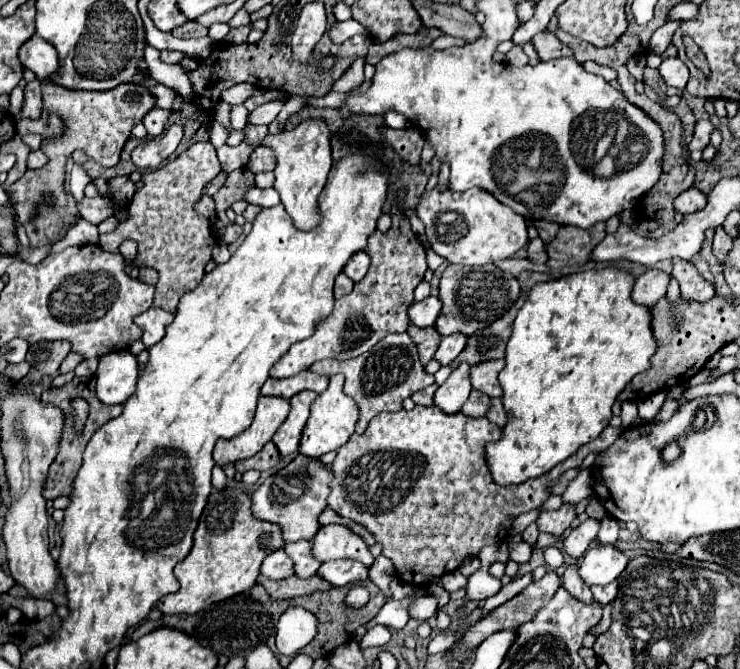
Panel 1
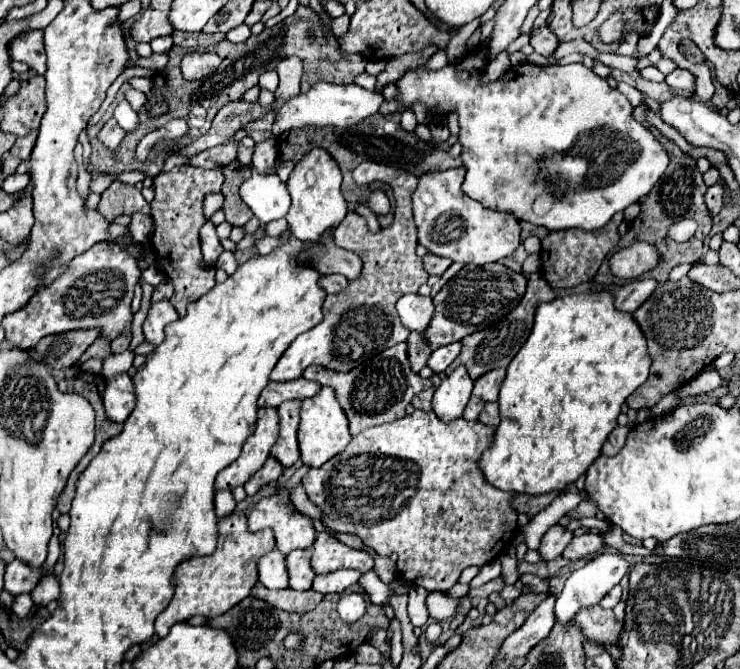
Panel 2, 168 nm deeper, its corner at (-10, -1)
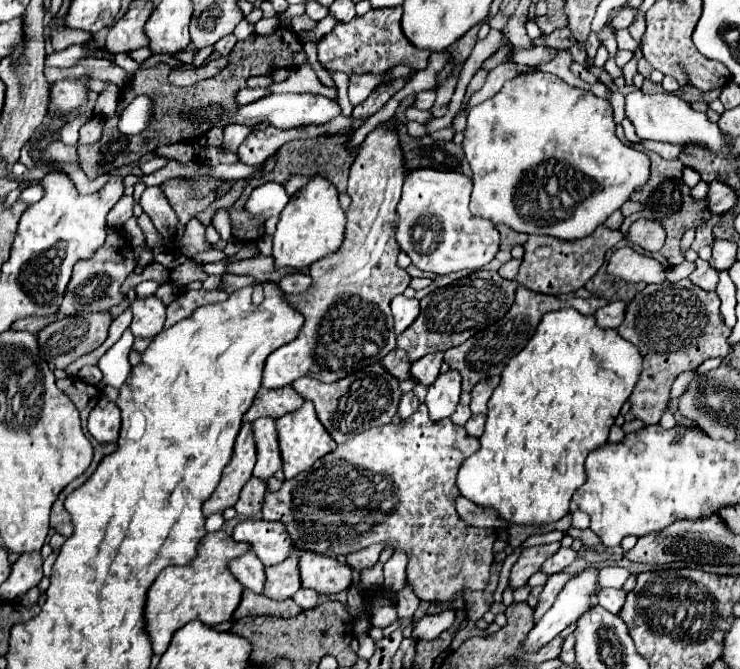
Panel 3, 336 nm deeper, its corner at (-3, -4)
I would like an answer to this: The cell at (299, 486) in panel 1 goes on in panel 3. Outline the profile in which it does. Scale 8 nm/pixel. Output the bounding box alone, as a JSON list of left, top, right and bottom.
[231,520,295,566]

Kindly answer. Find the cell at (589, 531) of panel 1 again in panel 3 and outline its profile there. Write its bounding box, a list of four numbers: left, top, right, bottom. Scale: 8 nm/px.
[541,548,577,576]

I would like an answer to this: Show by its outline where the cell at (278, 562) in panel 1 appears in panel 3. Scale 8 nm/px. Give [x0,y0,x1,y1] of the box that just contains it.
[229,552,265,592]

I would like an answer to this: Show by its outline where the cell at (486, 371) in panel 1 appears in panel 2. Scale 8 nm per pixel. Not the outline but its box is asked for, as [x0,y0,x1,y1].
[474,369,506,401]

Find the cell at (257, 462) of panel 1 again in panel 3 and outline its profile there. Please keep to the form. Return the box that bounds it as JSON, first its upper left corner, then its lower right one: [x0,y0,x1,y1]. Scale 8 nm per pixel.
[235,478,267,520]

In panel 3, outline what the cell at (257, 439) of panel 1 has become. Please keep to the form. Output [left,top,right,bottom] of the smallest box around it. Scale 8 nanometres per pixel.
[203,424,255,516]

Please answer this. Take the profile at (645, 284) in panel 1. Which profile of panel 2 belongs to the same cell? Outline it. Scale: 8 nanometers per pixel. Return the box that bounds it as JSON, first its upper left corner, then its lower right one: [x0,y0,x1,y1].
[612,279,660,313]

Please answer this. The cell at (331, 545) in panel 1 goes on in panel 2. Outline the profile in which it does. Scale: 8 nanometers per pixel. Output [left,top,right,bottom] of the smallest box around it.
[312,533,374,573]

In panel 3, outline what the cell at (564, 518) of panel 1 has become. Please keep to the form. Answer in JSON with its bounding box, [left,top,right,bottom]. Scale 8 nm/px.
[509,542,561,590]

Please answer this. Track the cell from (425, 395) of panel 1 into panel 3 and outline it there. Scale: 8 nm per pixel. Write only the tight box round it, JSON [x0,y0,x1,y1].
[397,392,419,420]

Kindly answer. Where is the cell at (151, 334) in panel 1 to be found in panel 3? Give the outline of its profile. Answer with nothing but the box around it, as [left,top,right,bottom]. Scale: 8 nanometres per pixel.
[131,296,165,338]

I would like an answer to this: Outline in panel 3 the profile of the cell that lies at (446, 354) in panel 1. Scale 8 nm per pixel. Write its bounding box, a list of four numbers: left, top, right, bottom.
[409,352,443,386]

